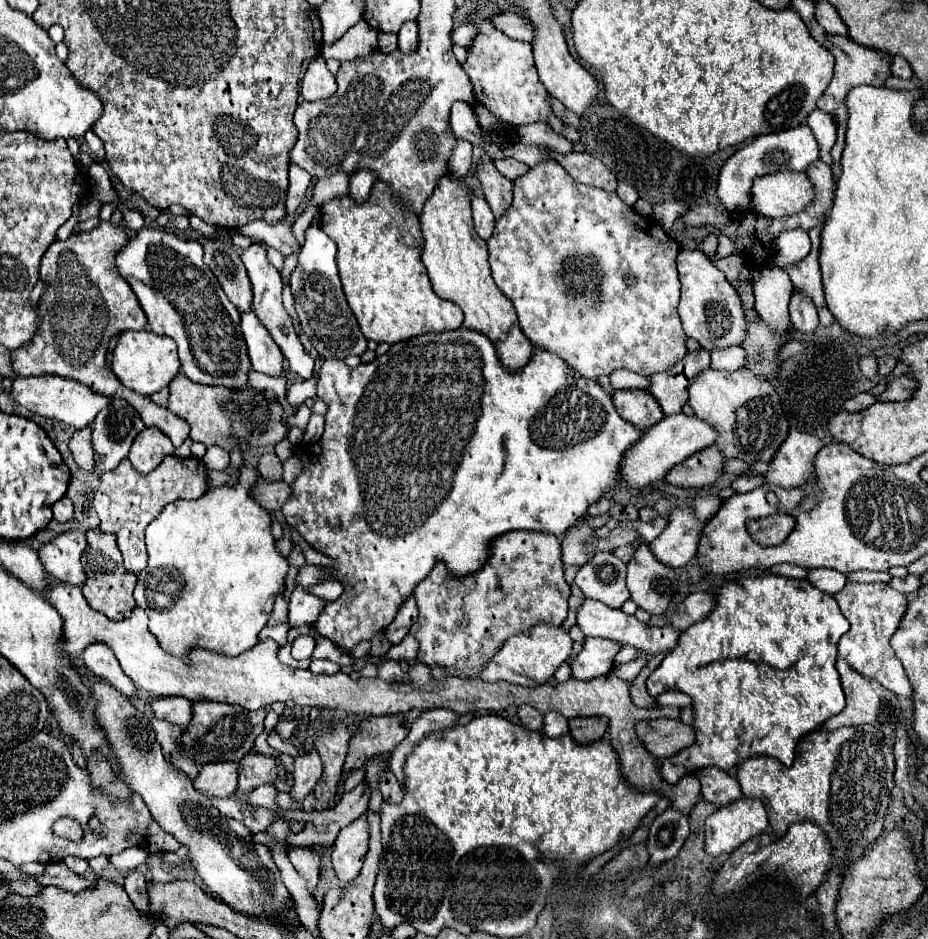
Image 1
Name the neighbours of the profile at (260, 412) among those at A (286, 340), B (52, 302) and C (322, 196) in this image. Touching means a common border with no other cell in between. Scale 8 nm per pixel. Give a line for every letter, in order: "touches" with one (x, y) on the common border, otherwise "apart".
A: apart
B: touches (181, 418)
C: apart

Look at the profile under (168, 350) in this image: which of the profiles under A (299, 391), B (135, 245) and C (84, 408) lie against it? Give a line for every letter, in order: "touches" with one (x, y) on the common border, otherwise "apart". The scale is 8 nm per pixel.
A: apart
B: touches (173, 340)
C: apart

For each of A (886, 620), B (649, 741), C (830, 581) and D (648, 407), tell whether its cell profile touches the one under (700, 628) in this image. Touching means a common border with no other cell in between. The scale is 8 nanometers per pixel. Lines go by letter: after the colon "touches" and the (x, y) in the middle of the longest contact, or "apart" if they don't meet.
A: touches (845, 618)
B: touches (682, 748)
C: touches (818, 588)
D: apart

